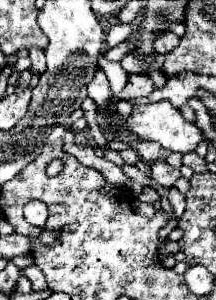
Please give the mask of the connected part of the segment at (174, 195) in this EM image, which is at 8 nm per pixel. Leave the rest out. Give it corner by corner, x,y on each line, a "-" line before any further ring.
169,188
167,192
169,192
169,202
171,202
171,206
173,206
175,216
181,218
181,214
183,214
183,210
185,210
185,196
183,196
177,188

